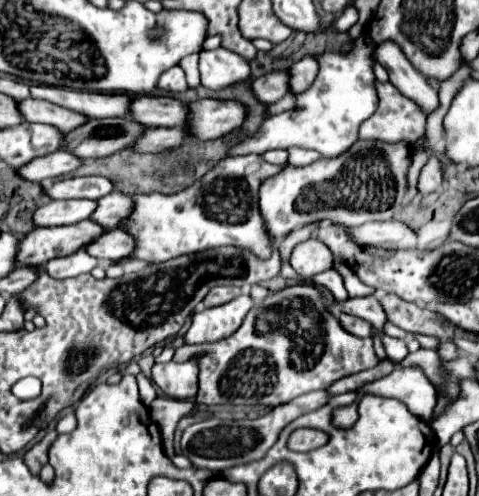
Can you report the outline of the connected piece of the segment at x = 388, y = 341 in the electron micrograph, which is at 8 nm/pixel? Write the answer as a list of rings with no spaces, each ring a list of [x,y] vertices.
[[[382,336],[382,342],[384,342],[384,348],[386,348],[388,360],[392,360],[394,364],[398,364],[398,362],[402,362],[406,358],[408,350],[406,350],[404,340],[396,340],[396,338],[390,338],[390,336]]]

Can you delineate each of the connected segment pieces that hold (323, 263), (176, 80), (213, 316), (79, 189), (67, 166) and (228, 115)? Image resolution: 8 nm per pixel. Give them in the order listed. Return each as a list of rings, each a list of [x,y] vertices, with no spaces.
[[[310,238],[310,240],[294,246],[292,256],[290,256],[290,264],[298,276],[312,278],[320,272],[330,270],[334,264],[334,256],[326,244]]]
[[[172,66],[168,68],[160,80],[158,80],[158,86],[168,90],[168,92],[184,92],[188,88],[186,84],[186,76],[184,76],[184,70],[180,66]]]
[[[242,294],[222,306],[194,314],[192,326],[186,332],[184,342],[204,344],[204,342],[216,342],[220,338],[228,338],[232,332],[238,330],[250,308],[252,308],[252,298],[248,294]]]
[[[84,176],[58,180],[50,188],[44,186],[44,190],[54,200],[70,200],[70,198],[100,200],[104,194],[110,194],[114,190],[114,184],[104,176]]]
[[[60,150],[56,154],[48,154],[44,158],[34,158],[28,162],[28,166],[22,166],[18,172],[20,176],[32,180],[32,182],[46,182],[48,178],[58,178],[64,174],[70,174],[72,170],[80,168],[82,160],[74,154],[68,154],[66,150]]]
[[[206,98],[188,104],[188,110],[188,126],[192,126],[192,136],[202,140],[216,140],[230,134],[240,128],[248,116],[248,108],[240,100]]]

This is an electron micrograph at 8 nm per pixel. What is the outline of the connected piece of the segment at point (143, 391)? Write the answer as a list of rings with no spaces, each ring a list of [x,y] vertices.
[[[142,372],[136,376],[136,380],[138,380],[138,388],[140,388],[140,400],[144,402],[144,406],[150,406],[150,402],[156,398],[156,390],[154,390],[152,382]]]

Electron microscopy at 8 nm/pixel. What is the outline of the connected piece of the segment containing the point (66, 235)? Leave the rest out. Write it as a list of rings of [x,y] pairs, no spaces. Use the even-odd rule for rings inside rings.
[[[82,220],[72,226],[34,228],[20,242],[20,262],[28,266],[44,266],[52,258],[74,254],[100,238],[108,228],[94,220]]]

